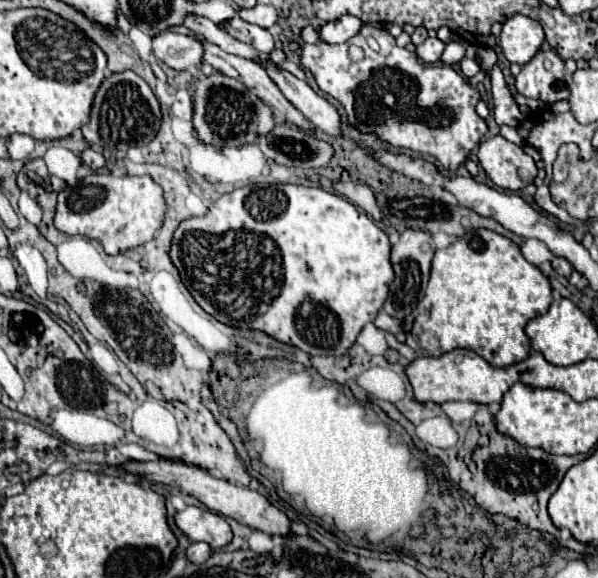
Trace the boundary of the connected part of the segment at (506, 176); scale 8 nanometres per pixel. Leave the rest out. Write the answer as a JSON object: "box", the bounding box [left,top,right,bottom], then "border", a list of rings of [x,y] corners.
{"box":[478,136,538,192],"border":[[[494,136],[480,144],[478,162],[498,188],[510,192],[532,184],[538,172],[534,160],[520,146],[502,136]]]}

